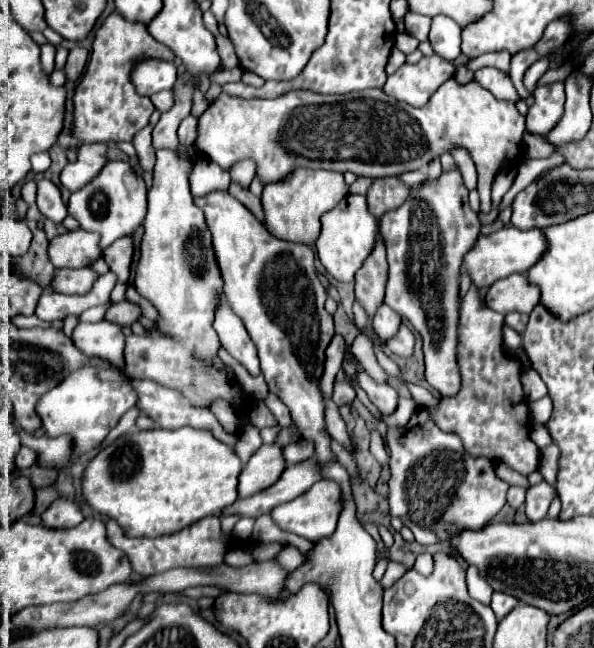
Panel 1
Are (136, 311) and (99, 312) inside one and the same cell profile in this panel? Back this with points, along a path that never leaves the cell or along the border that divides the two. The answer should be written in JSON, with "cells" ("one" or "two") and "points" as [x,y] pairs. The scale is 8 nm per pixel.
{"cells":"two","points":[[104,320],[106,314],[108,313],[108,310],[110,309],[110,306],[112,306],[113,303]]}

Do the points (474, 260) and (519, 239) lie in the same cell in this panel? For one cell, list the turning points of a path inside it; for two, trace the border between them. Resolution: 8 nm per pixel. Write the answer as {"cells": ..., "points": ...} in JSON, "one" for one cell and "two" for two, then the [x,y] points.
{"cells":"one","points":[[497,251]]}

